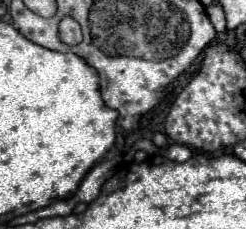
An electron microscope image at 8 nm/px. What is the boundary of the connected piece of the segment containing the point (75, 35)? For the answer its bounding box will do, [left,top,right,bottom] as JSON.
[59,17,81,45]

